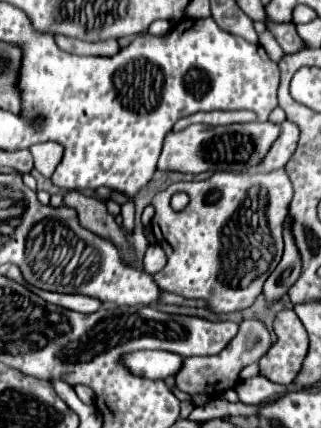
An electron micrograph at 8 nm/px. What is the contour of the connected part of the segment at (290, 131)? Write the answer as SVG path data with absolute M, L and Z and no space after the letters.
M290 121L280 123L280 137L274 141L270 151L258 165L258 173L282 169L282 165L286 165L286 161L292 157L292 151L296 147L298 147L298 127Z

